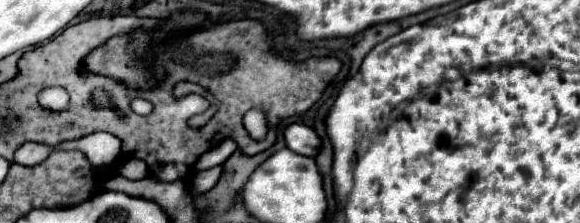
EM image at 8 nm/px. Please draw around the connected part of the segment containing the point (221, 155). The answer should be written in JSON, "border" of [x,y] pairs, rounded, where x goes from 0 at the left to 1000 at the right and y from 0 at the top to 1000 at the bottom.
{"border":[[[388,623],[381,650],[374,650],[374,668],[364,668],[357,677],[340,731],[336,731],[336,758],[340,767],[353,767],[353,758],[364,758],[371,740],[384,740],[409,668],[409,641],[402,641],[402,623]]]}

